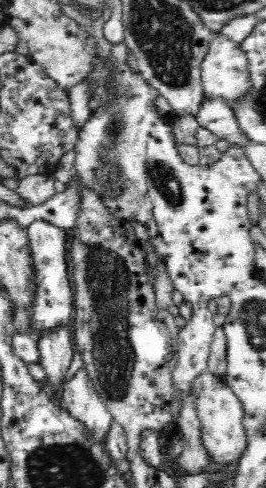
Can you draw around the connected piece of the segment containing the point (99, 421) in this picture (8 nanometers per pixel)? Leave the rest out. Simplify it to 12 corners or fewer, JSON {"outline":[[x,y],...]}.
{"outline":[[86,367],[66,380],[59,401],[104,442],[113,416]]}

